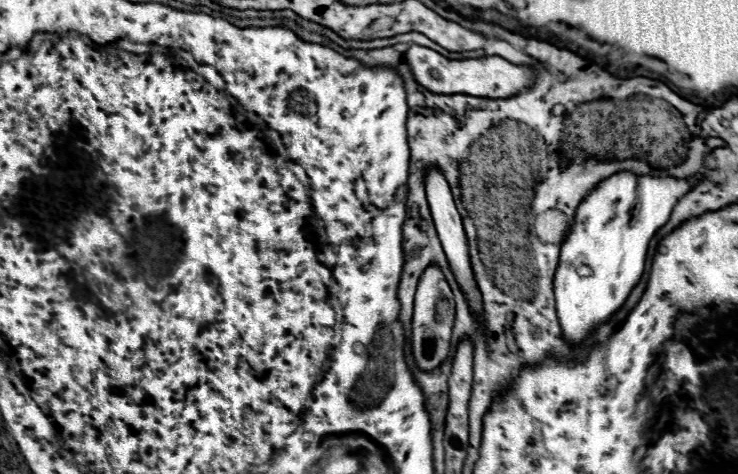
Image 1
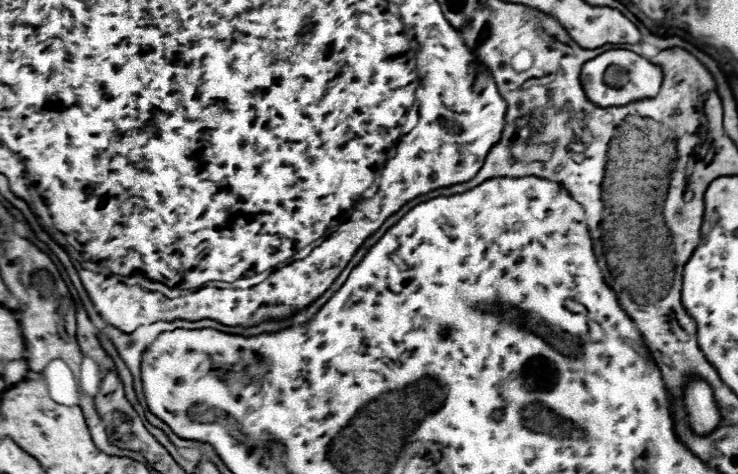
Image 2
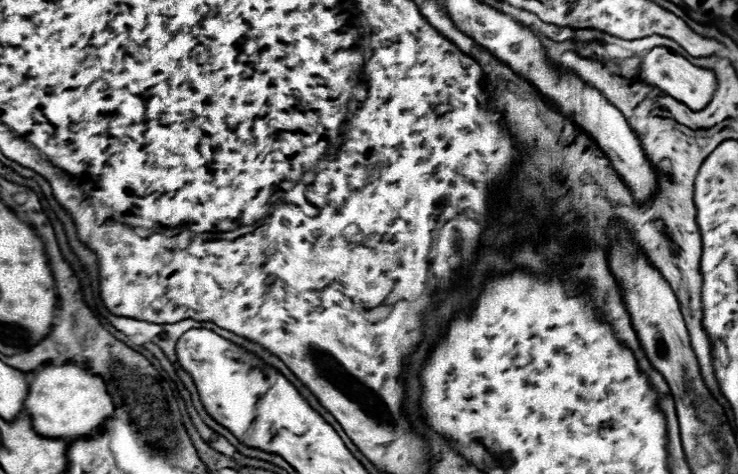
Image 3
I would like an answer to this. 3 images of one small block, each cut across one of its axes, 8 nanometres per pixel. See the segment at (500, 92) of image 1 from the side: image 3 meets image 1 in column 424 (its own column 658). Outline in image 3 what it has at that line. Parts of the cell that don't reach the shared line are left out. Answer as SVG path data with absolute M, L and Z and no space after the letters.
M652 48L648 54L644 54L640 62L640 80L660 88L662 92L680 100L694 112L704 108L704 104L708 104L708 100L712 98L712 92L716 90L716 76L712 76L712 72L708 72L706 68L696 68L694 64L688 64L684 56L668 48Z

